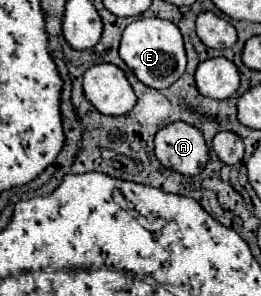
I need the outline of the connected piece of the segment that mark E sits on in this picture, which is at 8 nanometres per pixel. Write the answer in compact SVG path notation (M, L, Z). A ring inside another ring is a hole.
M142 18L142 20L130 22L122 34L118 52L120 52L120 58L126 62L126 66L134 72L134 76L142 84L154 90L168 88L186 70L186 52L184 52L182 34L174 22L164 18Z

